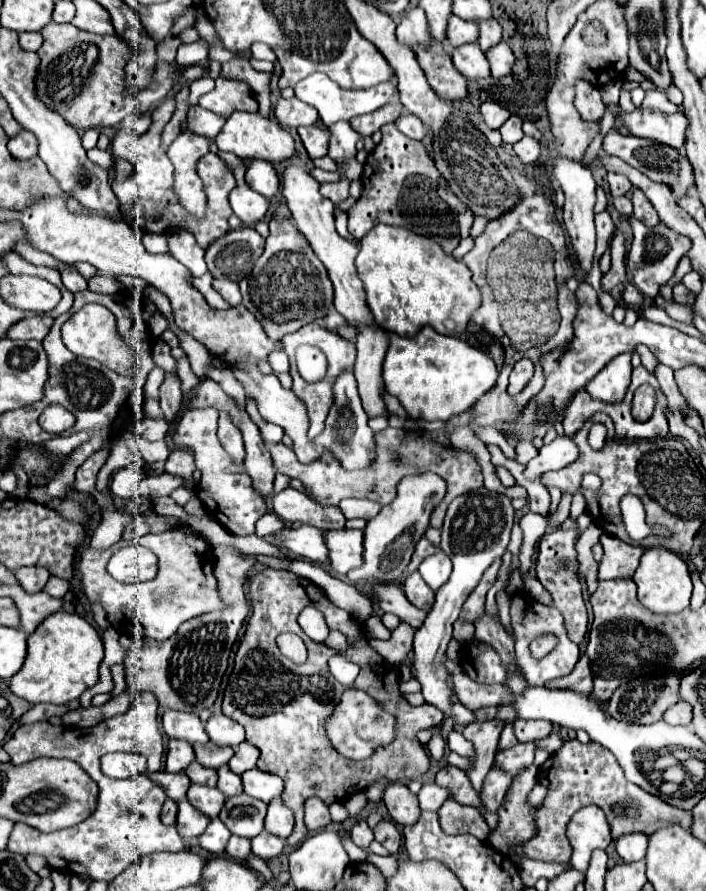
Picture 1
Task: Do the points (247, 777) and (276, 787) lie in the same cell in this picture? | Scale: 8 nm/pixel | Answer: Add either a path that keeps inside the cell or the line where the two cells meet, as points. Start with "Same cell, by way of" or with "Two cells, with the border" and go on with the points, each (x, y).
Same cell, by way of (262, 779)

